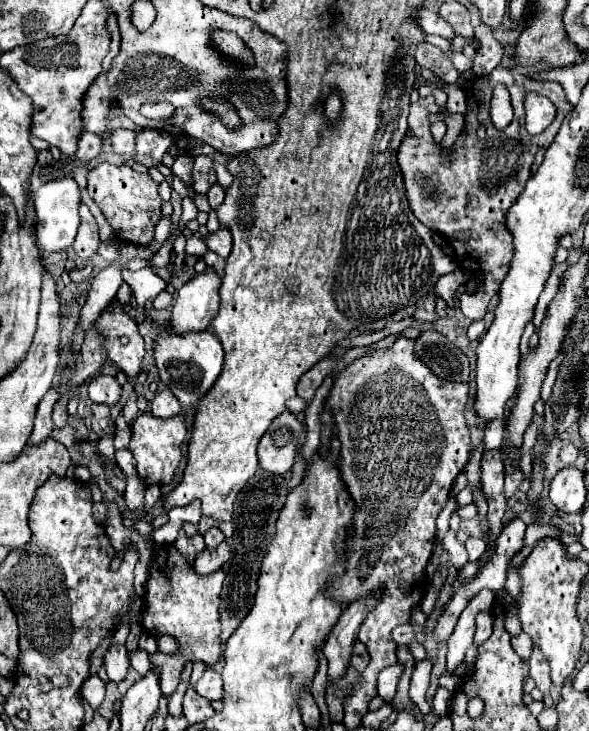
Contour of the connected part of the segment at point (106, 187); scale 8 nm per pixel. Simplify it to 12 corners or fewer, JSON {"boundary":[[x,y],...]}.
{"boundary":[[101,163],[87,191],[117,239],[153,243],[163,201],[129,165]]}

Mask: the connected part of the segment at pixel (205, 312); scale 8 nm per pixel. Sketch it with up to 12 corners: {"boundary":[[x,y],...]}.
{"boundary":[[205,267],[177,291],[171,327],[205,331],[223,277]]}

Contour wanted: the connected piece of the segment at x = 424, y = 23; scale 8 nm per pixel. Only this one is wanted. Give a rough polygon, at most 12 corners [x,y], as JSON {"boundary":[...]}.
{"boundary":[[417,9],[415,19],[429,35],[457,37],[453,27],[431,9]]}

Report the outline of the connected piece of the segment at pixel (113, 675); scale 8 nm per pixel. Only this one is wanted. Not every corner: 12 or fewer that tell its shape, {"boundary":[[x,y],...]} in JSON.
{"boundary":[[111,645],[103,665],[111,681],[123,681],[129,671],[125,645]]}

